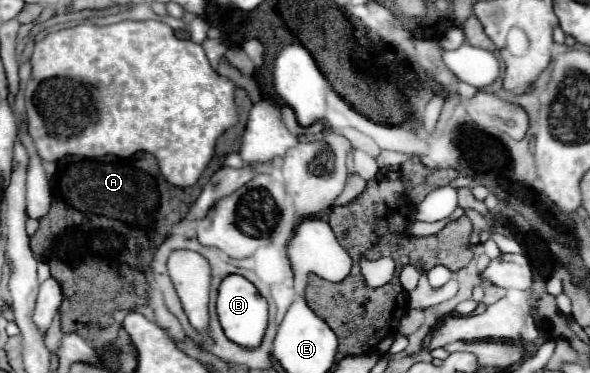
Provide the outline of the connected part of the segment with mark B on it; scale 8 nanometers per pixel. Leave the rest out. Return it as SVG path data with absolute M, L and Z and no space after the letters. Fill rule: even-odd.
M232 274L222 280L220 290L218 290L218 302L216 302L216 312L220 318L220 324L224 328L224 334L236 342L238 346L246 350L256 350L264 338L266 324L268 324L268 304L256 290L252 282L248 282L244 276Z

